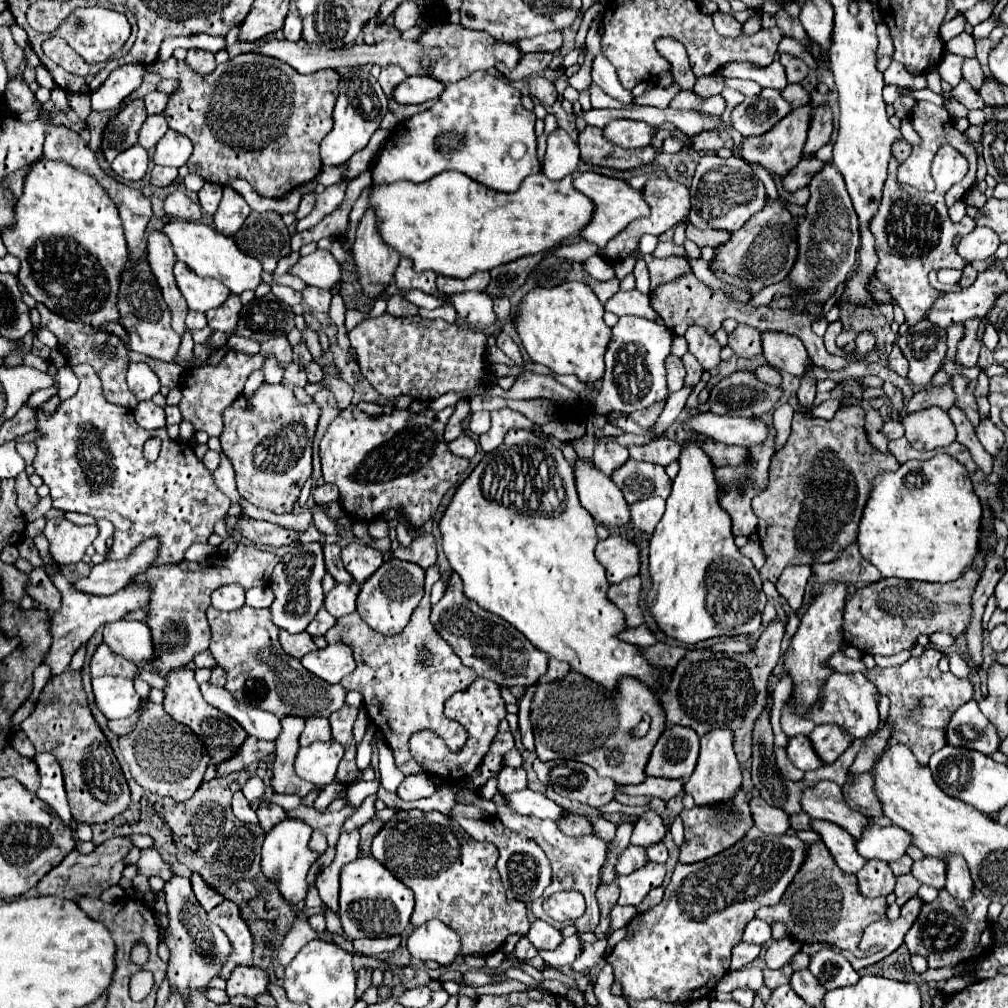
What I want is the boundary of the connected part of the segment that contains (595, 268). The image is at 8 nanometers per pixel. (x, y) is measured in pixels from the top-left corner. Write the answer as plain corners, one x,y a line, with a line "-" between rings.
599,254
591,256
589,260
585,260
585,268
587,268
587,272
589,272
593,278
597,278
597,280
601,280
601,282
615,278
613,266
607,264
607,260
603,260

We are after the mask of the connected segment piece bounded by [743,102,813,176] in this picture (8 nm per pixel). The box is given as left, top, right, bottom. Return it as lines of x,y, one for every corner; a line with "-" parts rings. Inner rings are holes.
807,102
807,104
799,106
799,108
795,108
789,116
785,116
771,132
767,132
763,136
757,136
757,138
745,138
745,142
743,142
743,158
747,162
759,162
769,172
785,176
801,160
803,146
805,146
805,140
807,140
809,122
811,122
811,110
813,110
813,104

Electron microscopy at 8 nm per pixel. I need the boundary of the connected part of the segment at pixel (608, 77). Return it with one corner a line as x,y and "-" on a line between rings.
601,54
593,62
593,82
599,88
603,88
609,96
613,96
617,102
621,102
625,108
637,108
639,106
639,104
635,104
635,96
621,86
615,68

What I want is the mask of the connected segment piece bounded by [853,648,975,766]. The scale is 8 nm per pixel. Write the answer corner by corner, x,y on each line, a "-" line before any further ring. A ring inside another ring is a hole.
927,648
919,658
911,656
905,664
891,668
891,670
895,670
891,674
881,668
867,670
861,660
855,660
855,666
853,666
853,672
863,672
869,680
873,680
877,690
891,700
889,716
885,718
885,726
891,728
893,734
891,734
885,750
895,744
905,744
915,754
915,758
921,766
927,766
929,758
937,750
947,746
945,728
947,728
953,712
959,706
963,706
967,700
971,700
975,694
973,684
969,680
957,678
951,672
939,670
937,664
939,664
941,656
943,656
943,652
939,652
937,648

